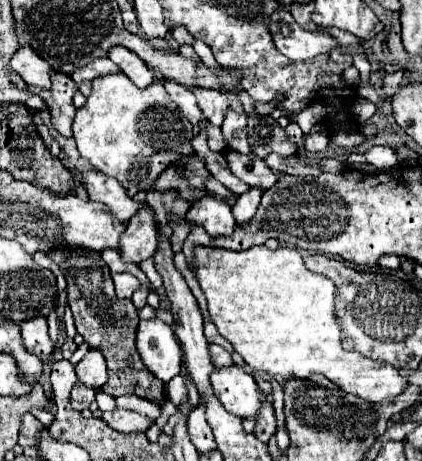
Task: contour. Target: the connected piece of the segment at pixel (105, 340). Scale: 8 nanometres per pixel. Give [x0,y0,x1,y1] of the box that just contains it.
[49,246,165,406]

